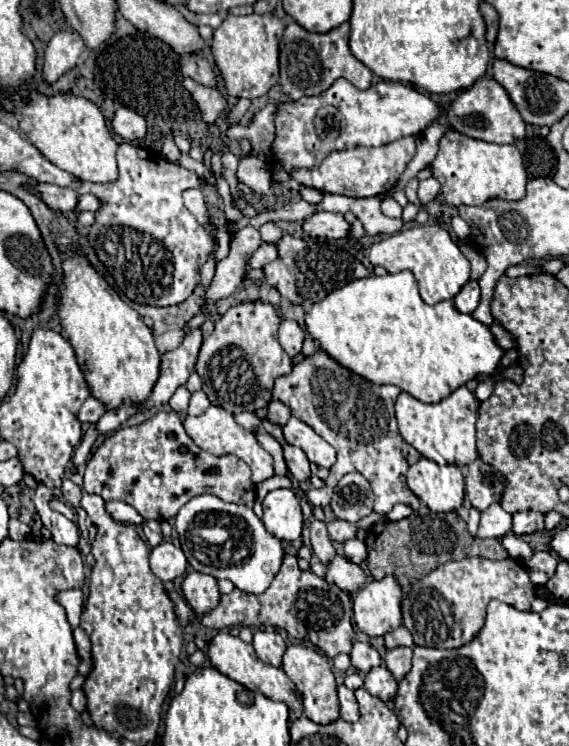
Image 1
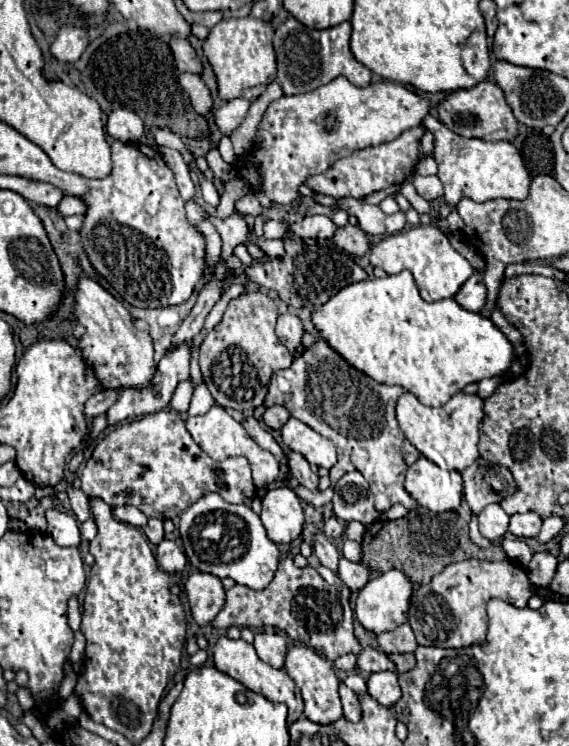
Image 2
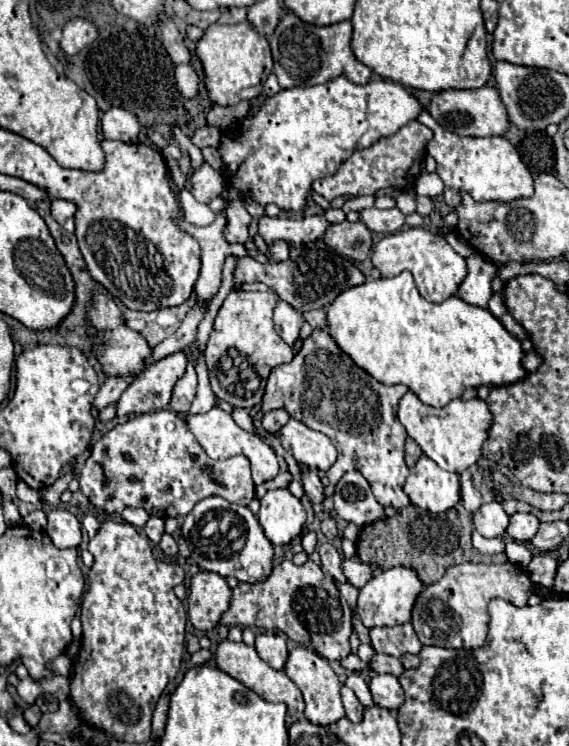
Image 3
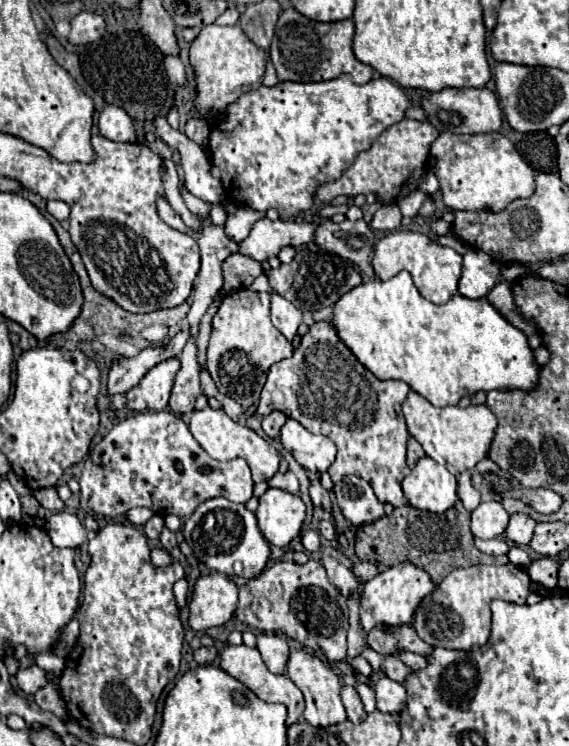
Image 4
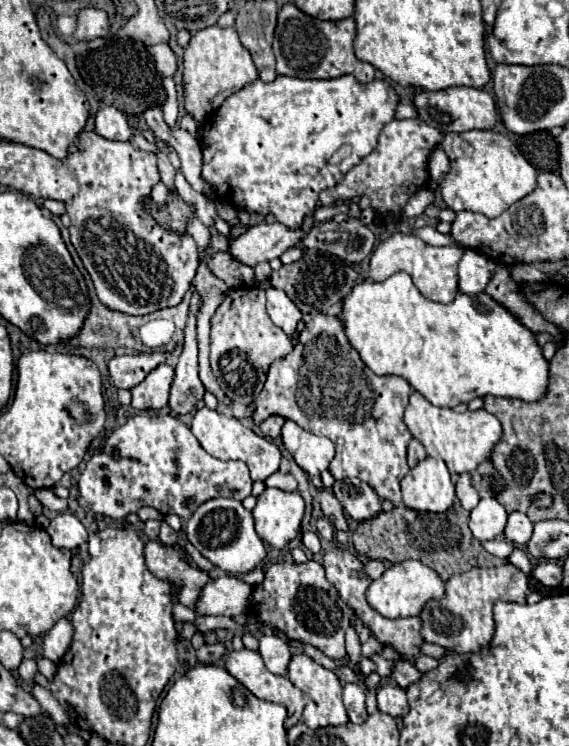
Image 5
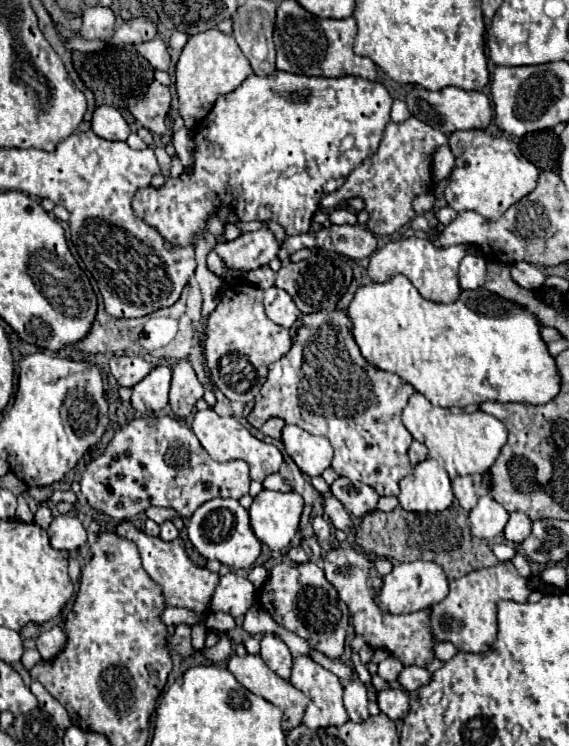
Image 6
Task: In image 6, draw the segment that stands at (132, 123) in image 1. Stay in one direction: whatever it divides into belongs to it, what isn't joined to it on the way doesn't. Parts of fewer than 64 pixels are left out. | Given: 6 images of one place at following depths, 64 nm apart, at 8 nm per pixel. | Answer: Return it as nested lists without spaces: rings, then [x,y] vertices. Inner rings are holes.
[[[98,106],[92,116],[92,130],[104,140],[126,140],[130,126],[114,106]]]

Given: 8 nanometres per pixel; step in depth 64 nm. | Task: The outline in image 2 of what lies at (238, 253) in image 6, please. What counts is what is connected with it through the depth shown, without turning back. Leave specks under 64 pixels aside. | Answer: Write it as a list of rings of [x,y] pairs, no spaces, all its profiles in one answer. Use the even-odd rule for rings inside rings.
[[[306,216],[300,224],[292,224],[292,232],[300,238],[334,238],[338,226],[330,216]],[[266,220],[264,222],[264,238],[282,238],[286,230],[286,224],[276,222],[276,220]]]

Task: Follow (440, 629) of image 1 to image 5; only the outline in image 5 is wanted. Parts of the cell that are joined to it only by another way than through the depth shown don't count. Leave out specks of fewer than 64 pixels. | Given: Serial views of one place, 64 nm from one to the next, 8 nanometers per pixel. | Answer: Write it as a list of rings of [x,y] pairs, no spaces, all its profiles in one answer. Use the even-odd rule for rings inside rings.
[[[512,564],[500,568],[470,568],[462,574],[452,574],[446,580],[446,594],[440,600],[430,600],[422,612],[422,640],[438,644],[452,652],[480,652],[494,634],[492,606],[496,600],[526,602],[528,576]]]

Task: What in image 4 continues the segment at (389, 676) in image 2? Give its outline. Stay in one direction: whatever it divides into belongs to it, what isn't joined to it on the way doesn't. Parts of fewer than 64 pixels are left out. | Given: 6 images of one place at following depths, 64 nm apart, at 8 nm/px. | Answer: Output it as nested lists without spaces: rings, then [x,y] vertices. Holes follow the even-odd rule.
[[[380,676],[374,682],[374,692],[376,692],[376,706],[380,712],[400,712],[406,704],[406,690],[400,682],[390,680],[388,676]]]

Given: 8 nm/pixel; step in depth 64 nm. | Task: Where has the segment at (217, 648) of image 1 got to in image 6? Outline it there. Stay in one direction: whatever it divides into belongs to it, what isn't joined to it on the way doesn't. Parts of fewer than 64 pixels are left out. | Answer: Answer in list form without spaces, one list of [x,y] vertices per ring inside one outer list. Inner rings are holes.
[[[232,654],[228,658],[228,670],[234,674],[234,678],[244,686],[248,688],[252,694],[256,696],[262,696],[264,700],[272,702],[274,706],[278,706],[282,712],[284,712],[284,720],[282,720],[282,728],[284,730],[292,730],[296,728],[300,722],[302,722],[302,716],[304,716],[304,710],[308,706],[308,696],[304,696],[304,692],[300,692],[298,688],[294,688],[290,684],[290,680],[284,680],[280,676],[276,676],[266,664],[264,660],[256,654],[246,654],[246,656],[238,656],[238,654]]]

